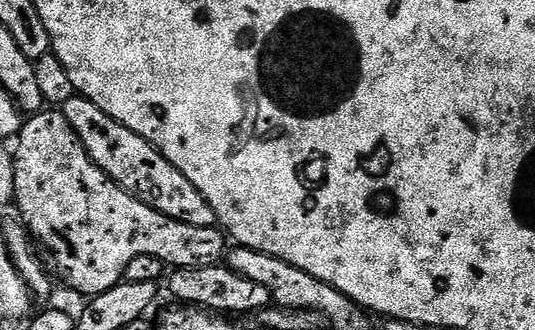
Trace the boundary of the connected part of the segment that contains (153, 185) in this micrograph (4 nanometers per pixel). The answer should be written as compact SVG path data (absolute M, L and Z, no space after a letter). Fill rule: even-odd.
M76 96L61 109L73 132L77 132L85 152L89 152L91 162L97 164L97 168L108 174L122 190L128 190L134 198L149 204L149 208L178 222L197 224L197 228L216 225L215 213L213 208L209 208L209 200L205 200L205 196L201 196L201 192L189 184L189 179L182 172L177 172L177 168L173 168L173 164L161 156L157 147L149 144L149 140L137 136L137 132L113 120L113 116L101 112L101 108L97 108L97 104L88 98Z

